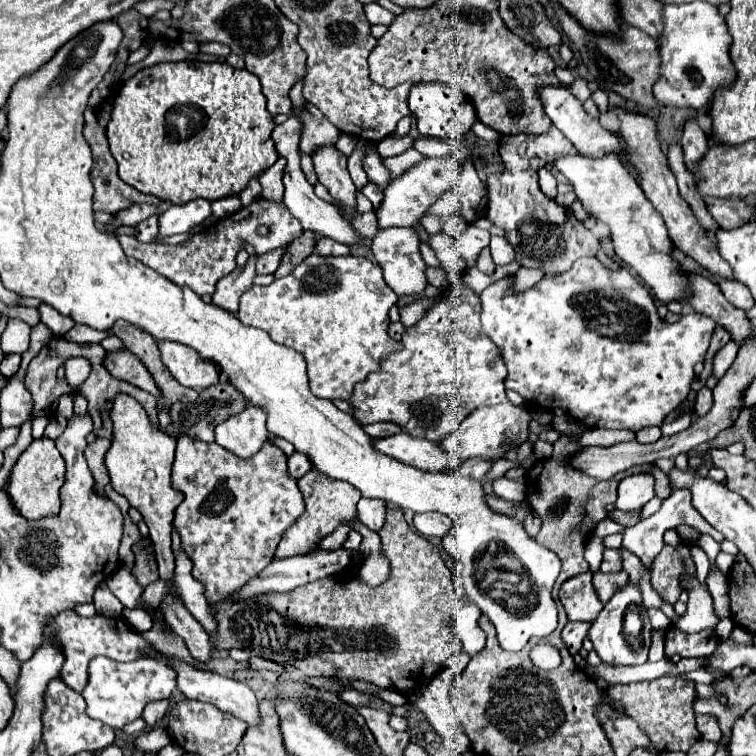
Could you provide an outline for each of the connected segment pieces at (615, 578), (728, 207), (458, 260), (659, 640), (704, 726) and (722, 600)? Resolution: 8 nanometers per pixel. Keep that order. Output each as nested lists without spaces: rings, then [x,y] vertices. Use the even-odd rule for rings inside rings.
[[[618,571],[618,573],[594,573],[592,577],[594,589],[600,597],[602,603],[608,603],[608,597],[612,597],[620,587],[624,587],[624,583],[628,583],[628,573],[626,571]]]
[[[704,197],[704,203],[720,227],[732,229],[732,227],[740,227],[740,225],[754,219],[754,209],[750,209],[744,201]]]
[[[446,233],[430,235],[428,245],[434,249],[438,261],[442,263],[442,267],[444,267],[448,273],[466,271],[466,263],[464,263],[464,259],[458,255],[458,251],[456,251],[454,245],[452,245],[452,239],[450,239]]]
[[[653,630],[651,645],[649,649],[648,661],[657,662],[665,658],[664,654],[664,635],[665,630]]]
[[[696,715],[696,721],[698,721],[698,731],[702,733],[704,739],[708,741],[718,741],[722,737],[722,731],[718,727],[718,721],[710,715]]]
[[[714,563],[712,569],[710,569],[710,575],[706,579],[708,583],[708,589],[712,593],[712,599],[714,599],[714,609],[716,609],[716,615],[720,619],[731,616],[730,599],[729,599],[729,584],[726,575],[718,569],[718,565]]]

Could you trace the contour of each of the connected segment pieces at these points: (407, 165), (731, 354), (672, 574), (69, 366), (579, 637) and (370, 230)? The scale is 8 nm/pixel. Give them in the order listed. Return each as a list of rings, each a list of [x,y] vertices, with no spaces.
[[[408,149],[408,151],[404,151],[402,155],[386,157],[386,159],[384,159],[384,165],[386,165],[386,169],[390,171],[390,175],[392,175],[392,179],[394,179],[394,177],[400,177],[402,173],[406,173],[408,169],[412,169],[414,165],[418,165],[422,159],[424,159],[422,153],[418,153],[416,149]]]
[[[726,343],[726,345],[716,353],[716,357],[714,357],[714,377],[720,379],[720,377],[728,371],[728,367],[734,363],[734,359],[736,359],[736,355],[738,355],[738,349],[740,349],[738,343]]]
[[[664,545],[664,549],[658,555],[660,559],[656,559],[656,563],[652,565],[652,573],[650,573],[650,583],[652,589],[670,605],[674,605],[680,597],[680,579],[678,575],[682,573],[684,567],[694,567],[694,561],[688,553],[688,545],[682,545],[678,549]]]
[[[68,359],[66,363],[66,379],[72,385],[80,385],[84,383],[84,379],[88,377],[88,363],[86,359]]]
[[[568,621],[568,623],[566,623],[566,627],[564,627],[564,631],[562,631],[562,639],[564,639],[570,655],[576,655],[576,653],[580,651],[582,641],[584,641],[584,637],[588,635],[588,629],[590,629],[590,623],[584,623],[584,621],[580,621],[580,623]]]
[[[356,213],[352,219],[352,227],[364,237],[364,239],[374,239],[374,235],[378,233],[378,219],[376,213]]]

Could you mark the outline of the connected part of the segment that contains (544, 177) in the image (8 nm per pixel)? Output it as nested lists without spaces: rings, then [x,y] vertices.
[[[545,167],[538,170],[538,179],[541,191],[550,198],[557,195],[557,181],[555,177]]]

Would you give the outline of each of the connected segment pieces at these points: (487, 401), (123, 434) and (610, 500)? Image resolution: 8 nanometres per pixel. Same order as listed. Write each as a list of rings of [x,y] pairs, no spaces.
[[[454,279],[448,295],[436,301],[416,325],[404,331],[402,349],[382,359],[380,369],[372,371],[362,383],[354,387],[348,403],[352,403],[354,419],[360,425],[390,421],[400,425],[412,437],[440,441],[444,439],[444,435],[456,431],[460,423],[476,407],[498,405],[506,401],[506,393],[504,393],[506,373],[508,371],[500,355],[500,349],[480,327],[480,297],[472,289],[468,289],[466,285]]]
[[[128,395],[116,397],[114,409],[112,409],[112,421],[114,421],[114,441],[106,455],[106,467],[110,471],[110,481],[114,489],[128,499],[130,507],[142,513],[150,529],[150,539],[154,543],[160,579],[170,581],[174,573],[174,555],[170,549],[172,517],[184,497],[170,483],[170,469],[174,461],[176,441],[168,439],[164,431],[154,429],[152,423],[148,423],[148,415],[140,407],[140,403],[136,403]]]
[[[562,435],[556,443],[554,443],[554,453],[550,459],[542,459],[538,461],[526,475],[526,483],[528,483],[528,501],[530,507],[534,509],[534,513],[538,513],[544,523],[540,533],[536,535],[536,541],[548,549],[552,549],[560,561],[562,561],[562,571],[560,577],[554,585],[554,599],[558,599],[558,589],[560,585],[578,575],[578,573],[586,573],[588,571],[588,563],[584,561],[584,545],[586,545],[586,537],[592,533],[594,525],[598,521],[602,521],[608,513],[606,507],[614,505],[616,501],[616,489],[620,479],[641,472],[652,473],[655,478],[655,496],[665,500],[668,498],[672,490],[669,486],[668,476],[663,473],[654,463],[643,464],[632,467],[626,471],[616,473],[612,479],[600,481],[600,479],[592,479],[588,475],[584,475],[582,471],[572,469],[562,457],[570,451],[576,451],[578,445],[574,441],[570,441],[566,435]]]

